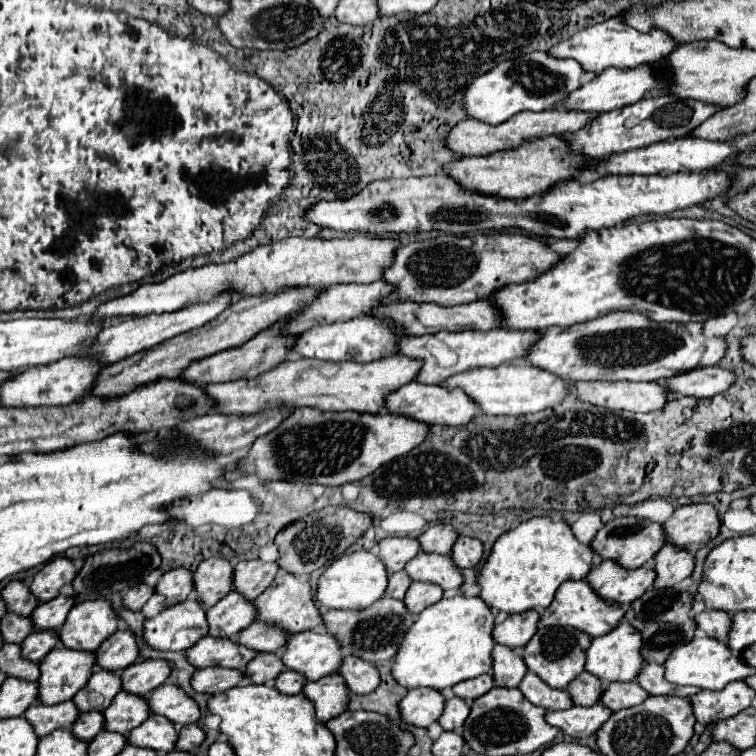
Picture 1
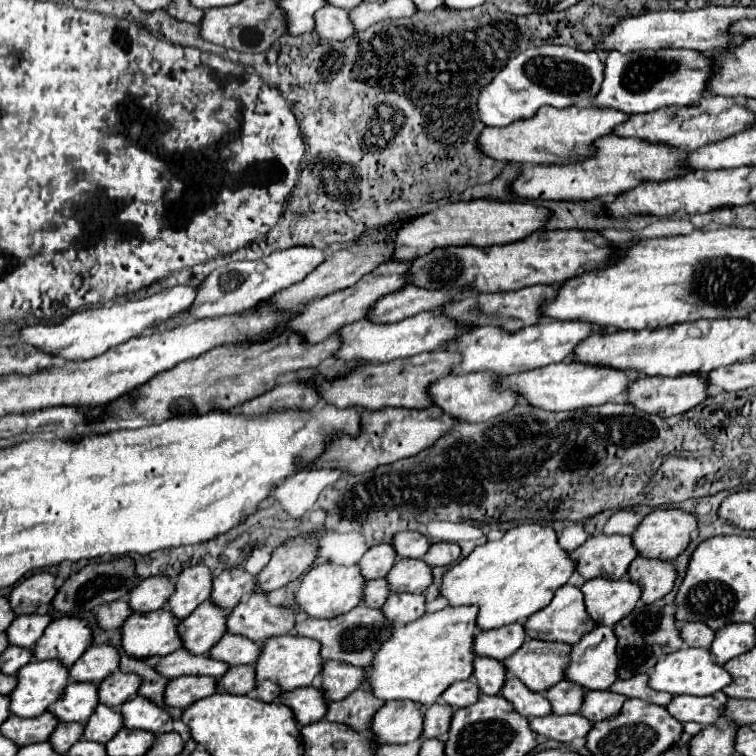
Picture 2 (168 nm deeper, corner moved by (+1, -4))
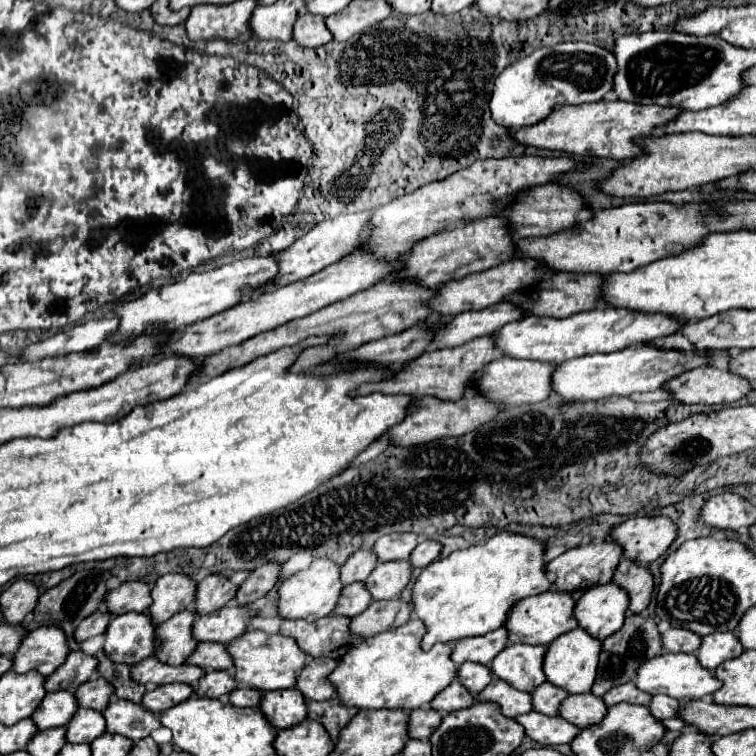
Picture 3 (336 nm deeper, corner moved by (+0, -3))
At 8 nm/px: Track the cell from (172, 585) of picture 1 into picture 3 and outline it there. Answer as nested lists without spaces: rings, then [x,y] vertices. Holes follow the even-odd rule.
[[[127,581],[127,583],[121,583],[105,597],[105,609],[109,609],[109,613],[113,615],[123,615],[129,611],[145,613],[151,603],[149,595],[151,595],[151,587],[147,583]]]

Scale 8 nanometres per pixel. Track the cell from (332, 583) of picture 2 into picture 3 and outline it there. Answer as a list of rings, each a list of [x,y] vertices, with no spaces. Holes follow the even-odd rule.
[[[315,559],[309,569],[291,575],[279,587],[279,615],[285,619],[319,619],[331,615],[337,607],[343,587],[345,585],[341,583],[341,567],[331,559]]]

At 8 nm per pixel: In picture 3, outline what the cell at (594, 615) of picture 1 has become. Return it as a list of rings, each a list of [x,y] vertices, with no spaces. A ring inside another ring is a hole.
[[[547,591],[537,597],[529,597],[521,601],[515,609],[513,615],[509,615],[505,627],[509,631],[509,641],[511,643],[529,643],[529,645],[551,645],[559,635],[573,631],[577,627],[575,621],[575,597],[573,593],[567,591]]]

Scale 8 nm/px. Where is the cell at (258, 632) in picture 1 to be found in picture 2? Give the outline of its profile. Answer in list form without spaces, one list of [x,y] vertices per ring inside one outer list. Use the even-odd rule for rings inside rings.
[[[224,634],[218,644],[212,646],[210,656],[214,660],[224,660],[230,666],[238,664],[254,664],[256,656],[260,656],[260,646],[254,644],[252,640],[244,636],[234,636],[234,634]]]

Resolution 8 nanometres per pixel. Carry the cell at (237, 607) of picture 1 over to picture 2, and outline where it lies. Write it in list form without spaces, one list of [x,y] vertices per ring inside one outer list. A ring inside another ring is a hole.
[[[210,600],[200,604],[196,612],[192,612],[186,620],[178,624],[180,640],[184,640],[184,648],[192,654],[206,654],[224,634],[226,634],[226,616],[228,610],[218,608]]]

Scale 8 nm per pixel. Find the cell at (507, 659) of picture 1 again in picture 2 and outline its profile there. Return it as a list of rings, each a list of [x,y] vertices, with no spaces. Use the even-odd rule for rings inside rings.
[[[476,656],[472,666],[474,666],[472,676],[476,678],[476,684],[480,684],[480,692],[482,694],[500,694],[502,684],[506,680],[506,670],[504,670],[502,662],[484,658],[484,656]]]

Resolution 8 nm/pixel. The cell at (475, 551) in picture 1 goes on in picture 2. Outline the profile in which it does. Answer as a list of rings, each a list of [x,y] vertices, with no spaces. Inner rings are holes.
[[[454,542],[430,544],[428,552],[422,558],[428,566],[448,566],[460,560],[460,546]]]

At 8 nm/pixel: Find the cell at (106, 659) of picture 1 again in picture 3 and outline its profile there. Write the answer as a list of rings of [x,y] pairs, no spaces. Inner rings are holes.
[[[71,651],[63,667],[59,667],[53,675],[47,677],[45,689],[47,691],[73,691],[73,687],[85,683],[91,679],[91,675],[97,671],[99,661],[91,655],[85,655],[81,651]]]

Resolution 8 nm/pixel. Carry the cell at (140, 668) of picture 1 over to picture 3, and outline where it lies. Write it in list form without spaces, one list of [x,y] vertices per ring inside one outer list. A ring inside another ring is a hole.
[[[95,675],[87,683],[83,683],[77,689],[75,695],[77,695],[79,707],[89,707],[89,709],[95,709],[95,711],[105,711],[105,707],[109,705],[113,693],[115,693],[115,687],[107,679],[103,679],[101,675]]]

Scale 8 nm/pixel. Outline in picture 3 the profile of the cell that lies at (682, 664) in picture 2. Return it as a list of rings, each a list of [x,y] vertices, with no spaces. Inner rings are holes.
[[[663,653],[659,657],[649,659],[649,663],[643,663],[637,669],[635,685],[649,695],[663,693],[663,695],[669,695],[675,699],[685,699],[685,697],[703,699],[707,695],[713,695],[721,687],[721,681],[717,681],[709,669],[701,667],[701,663],[697,661],[697,657],[693,653]]]

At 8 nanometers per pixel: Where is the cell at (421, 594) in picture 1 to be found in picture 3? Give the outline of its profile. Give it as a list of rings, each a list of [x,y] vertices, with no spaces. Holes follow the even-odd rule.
[[[383,599],[373,601],[365,613],[351,619],[351,631],[359,637],[373,637],[383,631],[401,627],[411,619],[413,603],[401,599]]]

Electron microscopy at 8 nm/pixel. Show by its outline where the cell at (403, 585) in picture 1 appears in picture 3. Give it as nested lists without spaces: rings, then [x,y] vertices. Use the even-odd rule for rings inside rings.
[[[357,581],[357,583],[351,583],[345,587],[343,595],[341,595],[341,603],[337,605],[337,615],[349,615],[349,617],[355,617],[359,613],[363,613],[369,603],[371,603],[371,593],[369,589],[365,587],[363,581]]]

